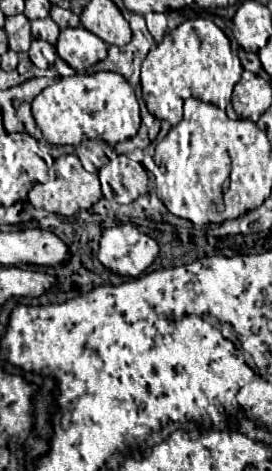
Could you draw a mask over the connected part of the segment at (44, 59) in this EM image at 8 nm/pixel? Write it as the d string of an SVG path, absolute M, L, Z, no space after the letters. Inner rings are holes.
M35 39L31 43L31 49L29 49L29 59L39 67L39 69L47 69L53 65L53 61L57 59L57 51L51 43L47 41L41 41L41 39Z

